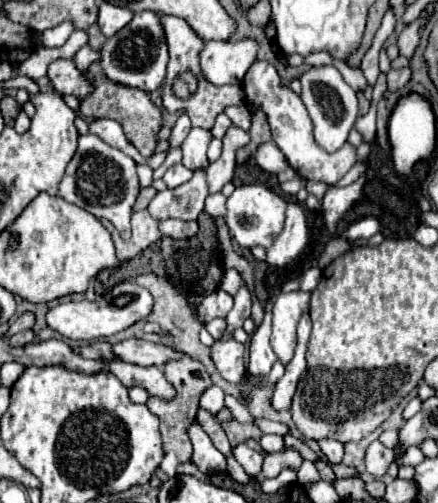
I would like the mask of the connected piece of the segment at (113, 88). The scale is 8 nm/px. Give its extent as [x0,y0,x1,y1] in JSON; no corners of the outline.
[80,62,162,158]

